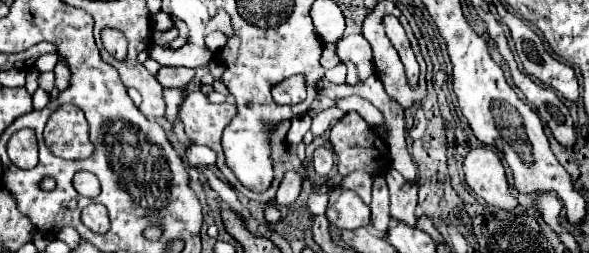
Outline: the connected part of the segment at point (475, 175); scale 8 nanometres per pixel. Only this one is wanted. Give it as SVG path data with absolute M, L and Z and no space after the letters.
M478 147L470 151L464 161L464 175L468 187L488 205L504 211L510 211L518 205L516 197L510 193L504 165L492 149Z

